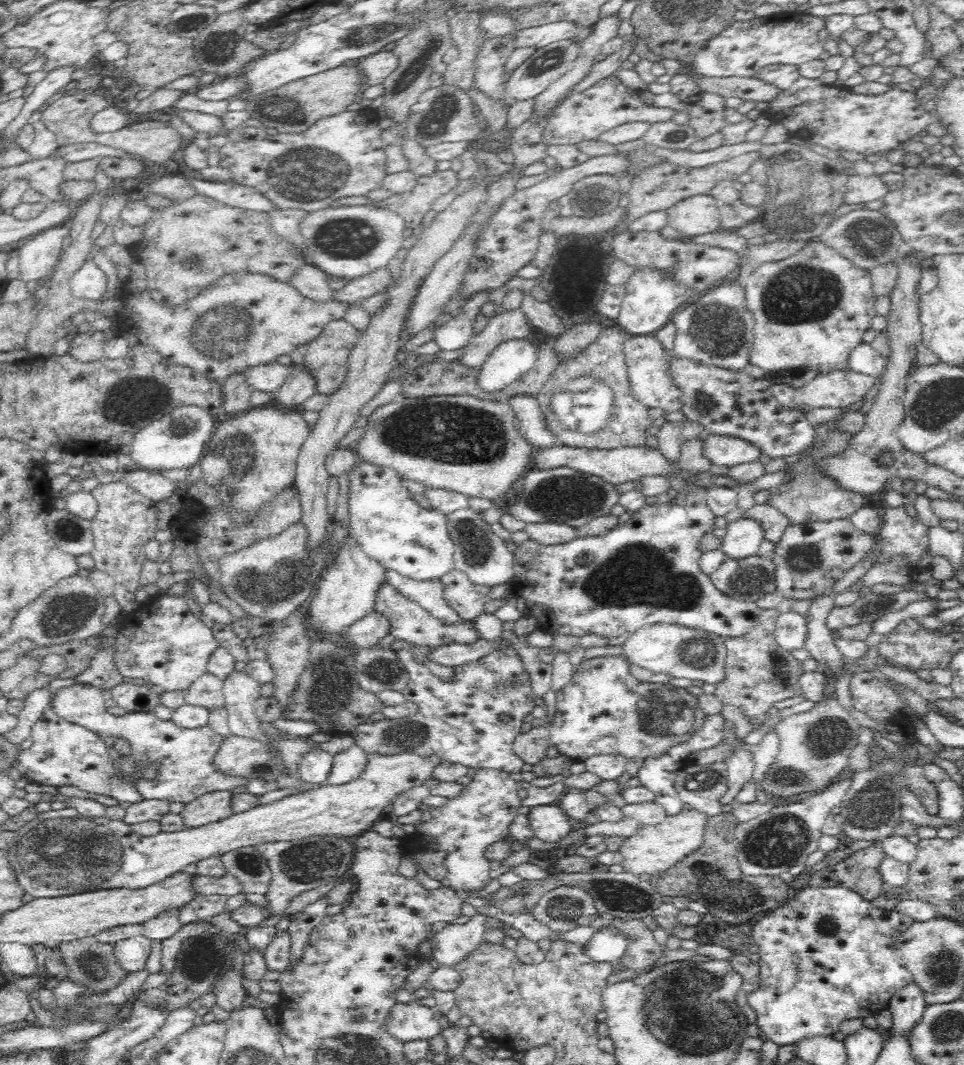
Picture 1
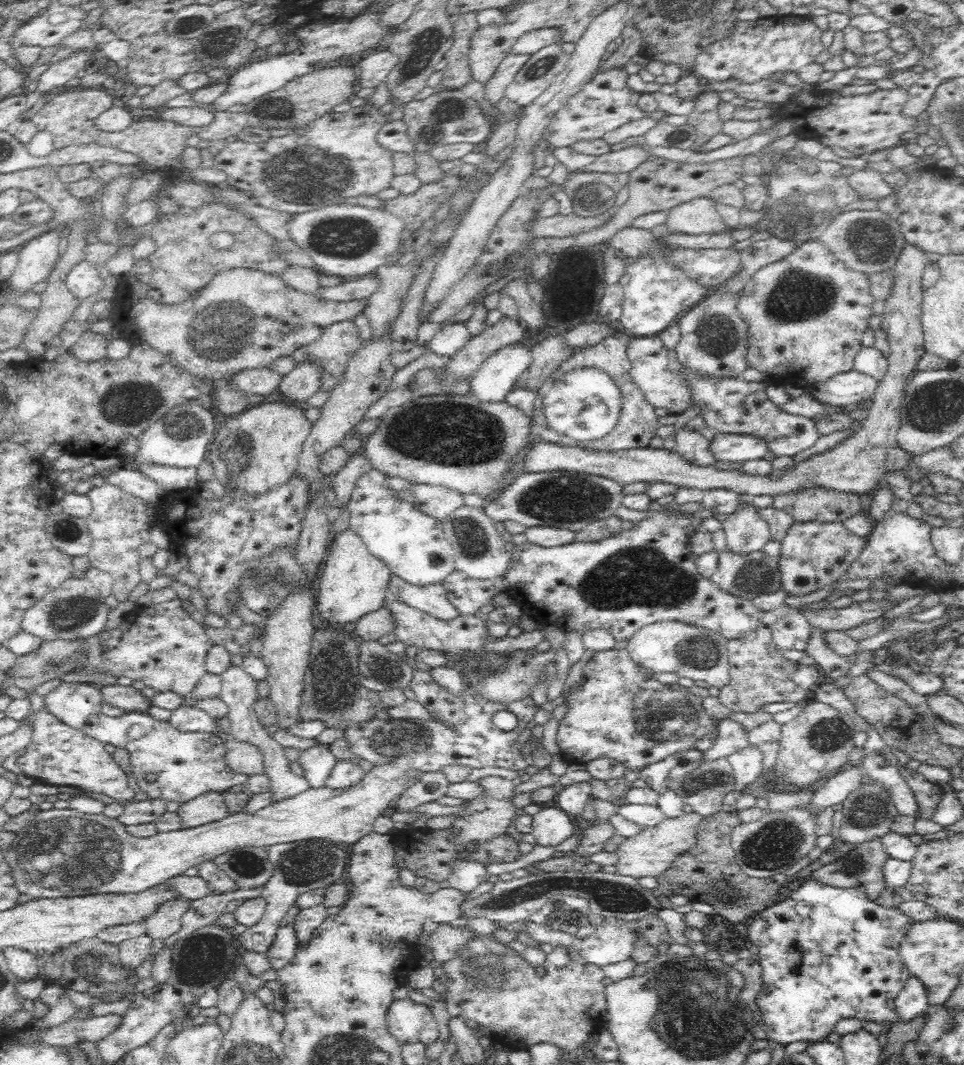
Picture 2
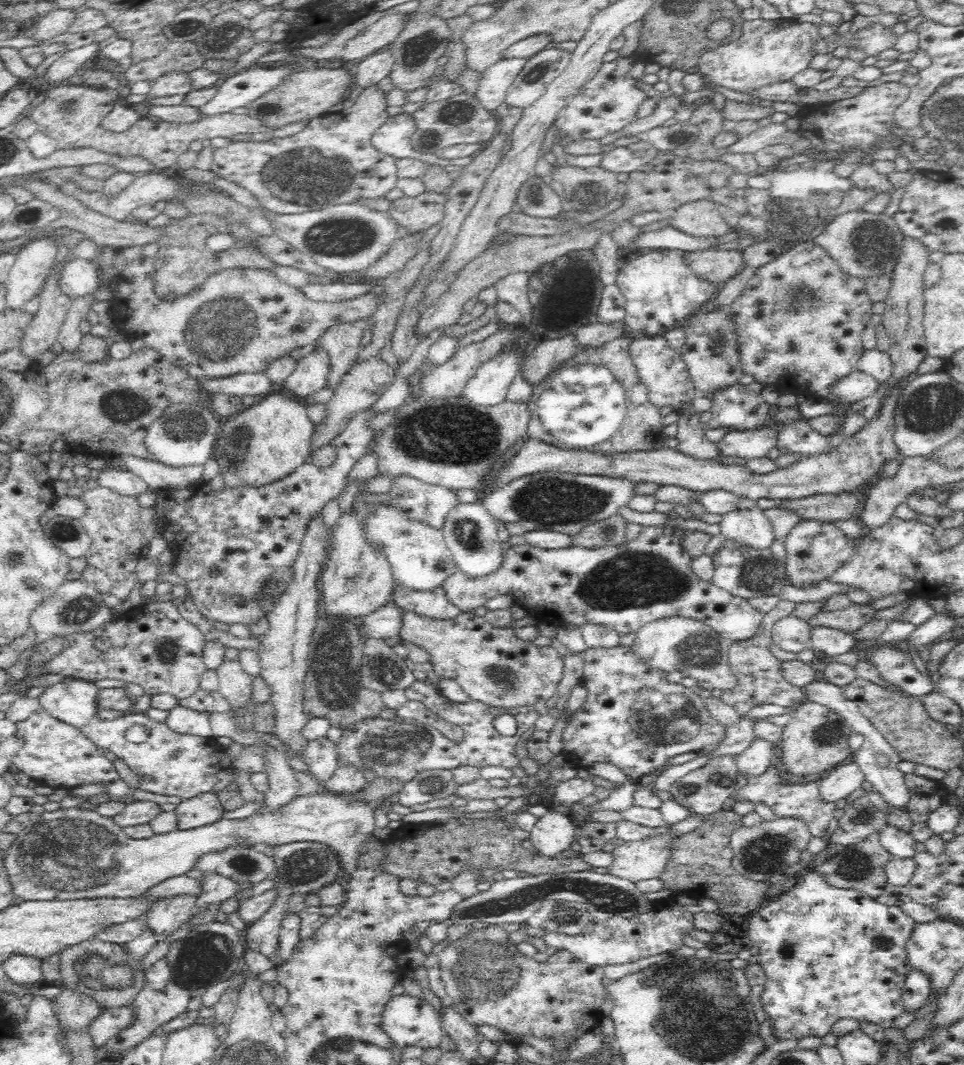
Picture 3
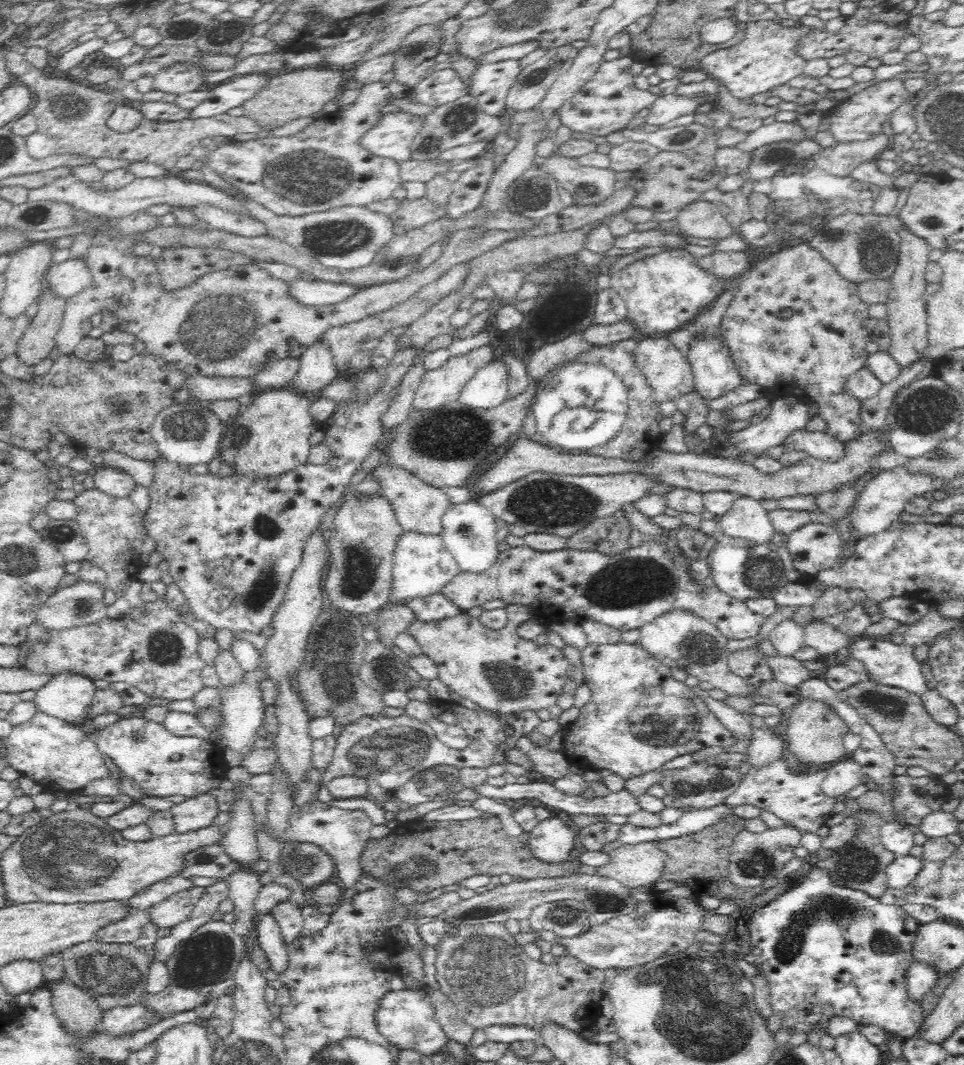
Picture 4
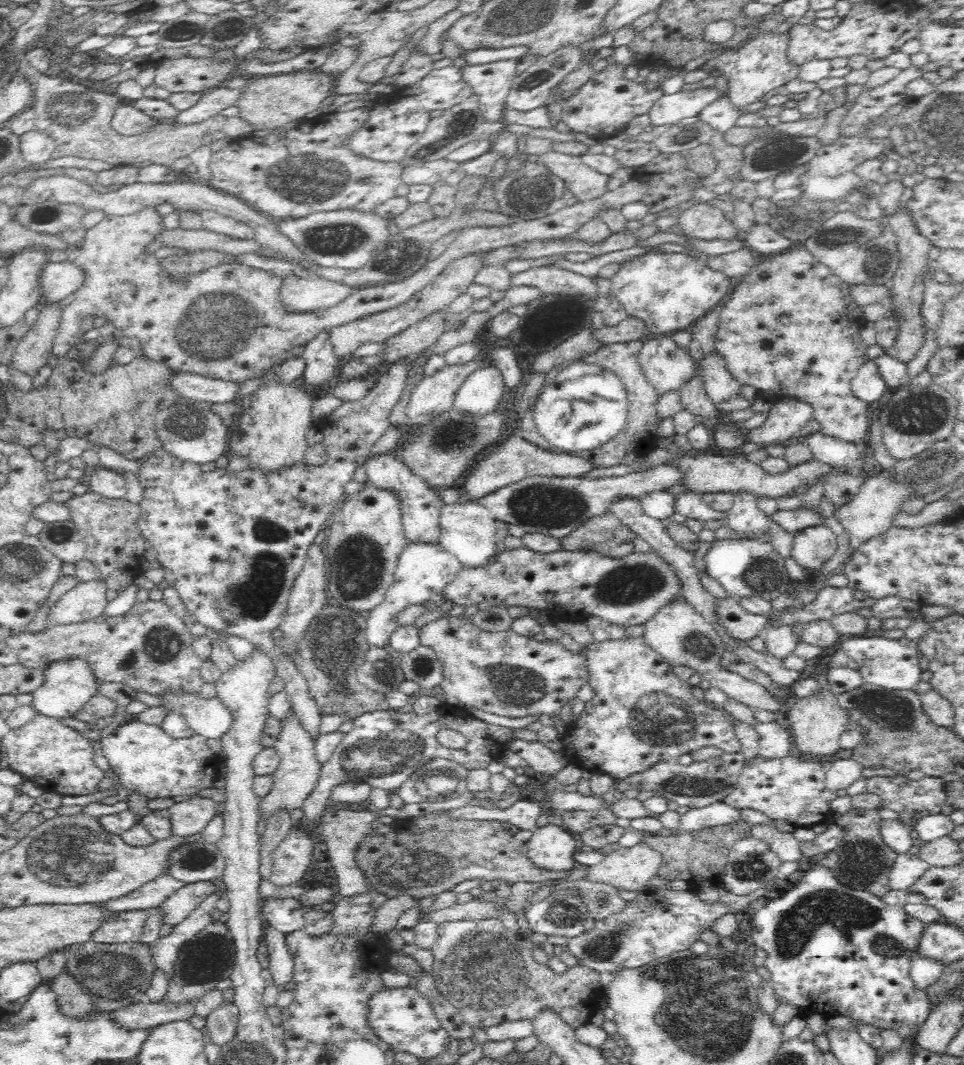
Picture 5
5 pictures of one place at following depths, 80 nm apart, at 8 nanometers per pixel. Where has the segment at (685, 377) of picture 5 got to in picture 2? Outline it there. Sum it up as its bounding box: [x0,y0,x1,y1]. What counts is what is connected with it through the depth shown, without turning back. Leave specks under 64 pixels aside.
[627,335,692,415]

